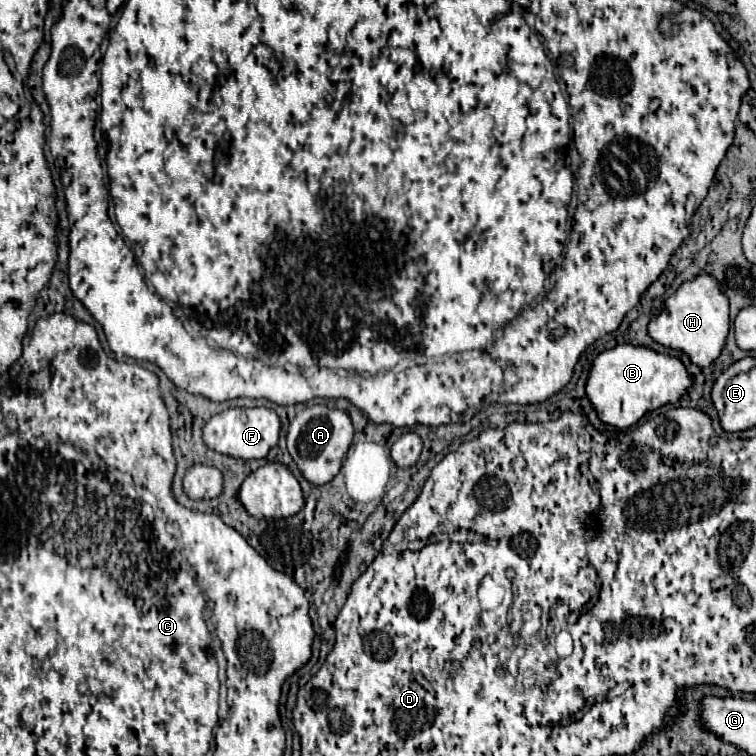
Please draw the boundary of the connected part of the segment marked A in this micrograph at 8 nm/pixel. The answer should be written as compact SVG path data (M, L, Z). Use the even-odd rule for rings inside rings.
M307 406L295 416L295 420L289 426L287 450L293 462L297 464L299 472L303 474L303 478L309 484L323 486L339 474L343 458L349 450L351 438L353 438L353 426L345 412L331 410L327 406Z

